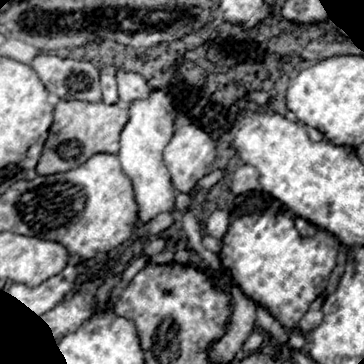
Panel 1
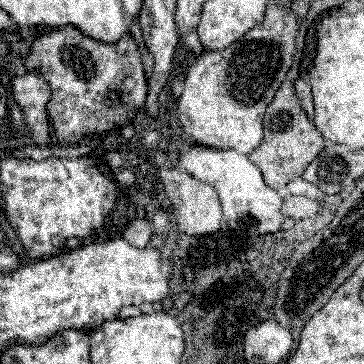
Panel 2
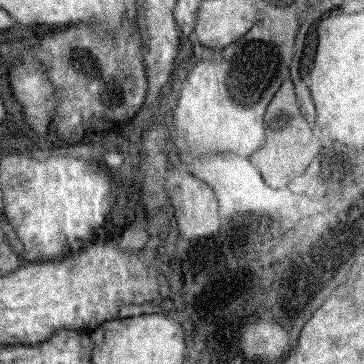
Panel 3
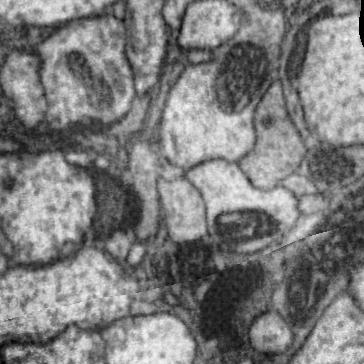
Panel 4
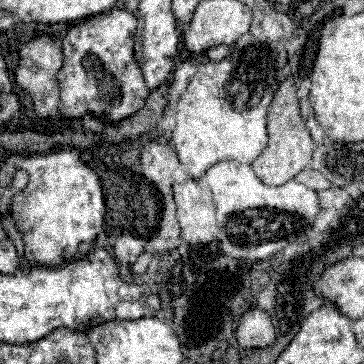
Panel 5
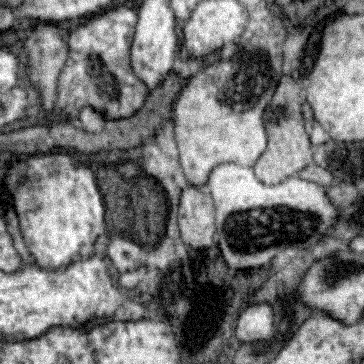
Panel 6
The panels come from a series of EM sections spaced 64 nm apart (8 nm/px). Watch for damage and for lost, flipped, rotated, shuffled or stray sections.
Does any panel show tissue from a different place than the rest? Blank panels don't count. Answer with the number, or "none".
none

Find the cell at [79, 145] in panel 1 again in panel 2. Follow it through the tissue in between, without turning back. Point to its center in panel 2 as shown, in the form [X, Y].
[291, 142]

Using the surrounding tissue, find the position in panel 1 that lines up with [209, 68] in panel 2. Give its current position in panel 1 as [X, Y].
[80, 239]

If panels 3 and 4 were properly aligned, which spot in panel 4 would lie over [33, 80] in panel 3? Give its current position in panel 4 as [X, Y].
[21, 82]

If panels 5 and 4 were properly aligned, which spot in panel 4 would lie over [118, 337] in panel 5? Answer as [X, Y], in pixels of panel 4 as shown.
[130, 335]

